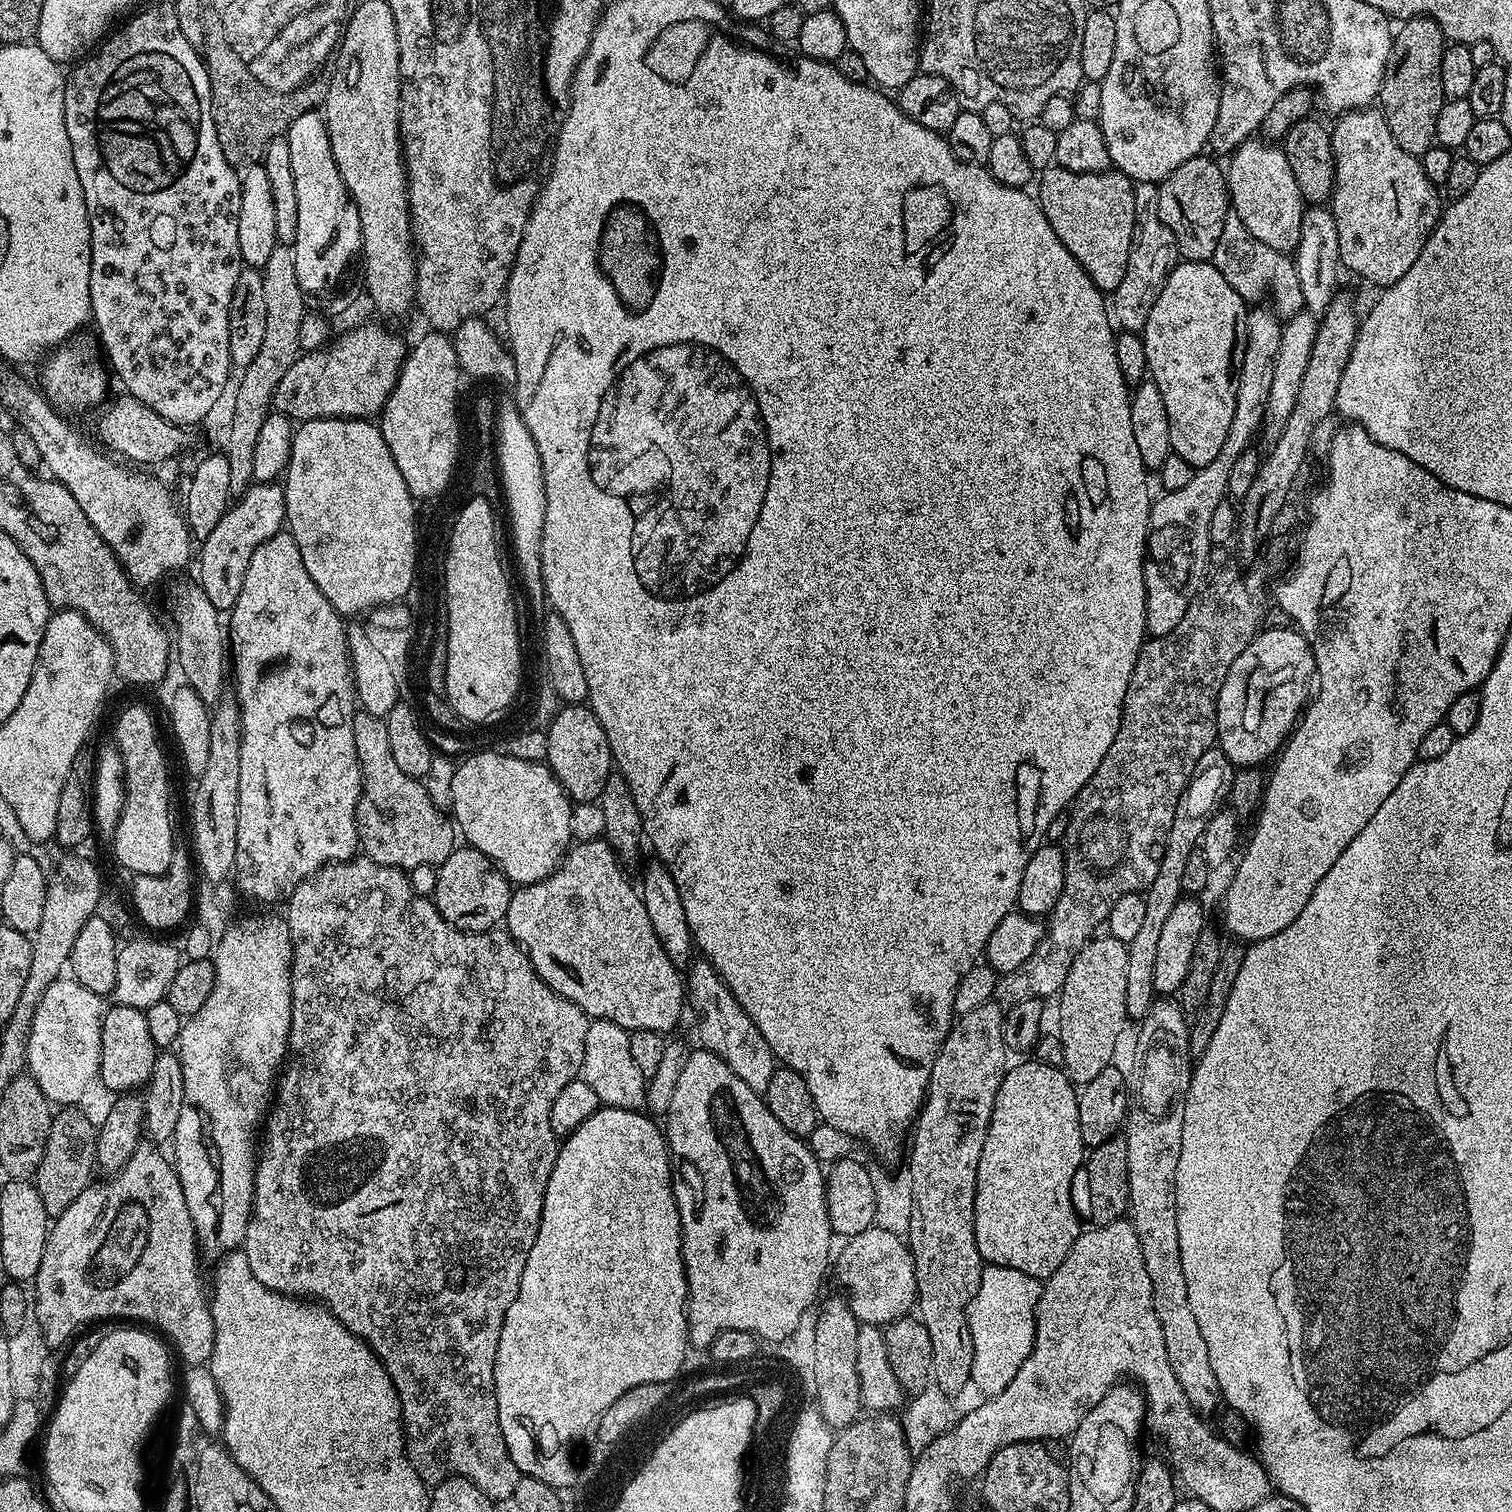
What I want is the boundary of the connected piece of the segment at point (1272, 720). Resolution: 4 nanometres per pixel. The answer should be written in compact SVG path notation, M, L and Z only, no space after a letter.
M1292 626L1287 627L1269 627L1255 636L1250 646L1246 646L1246 650L1242 650L1238 658L1234 658L1234 666L1230 666L1226 682L1222 682L1222 690L1216 699L1216 739L1218 746L1233 765L1260 766L1267 756L1275 757L1295 729L1306 707L1310 685L1314 680L1312 648L1308 645L1308 639L1299 630Z

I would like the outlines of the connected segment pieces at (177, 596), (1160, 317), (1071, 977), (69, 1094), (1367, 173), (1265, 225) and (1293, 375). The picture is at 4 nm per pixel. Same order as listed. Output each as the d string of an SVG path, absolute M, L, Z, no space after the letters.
M196 582L174 585L168 592L168 608L176 623L174 656L177 661L180 659L180 668L188 679L185 680L187 687L192 688L204 704L219 704L226 692L224 676L226 680L226 665L230 660L230 652L226 647L226 624L221 612L210 603L210 598L206 598Z
M1184 260L1166 278L1158 302L1150 306L1143 330L1146 346L1148 376L1161 391L1169 418L1170 446L1178 458L1186 458L1195 470L1210 466L1230 434L1230 422L1234 419L1236 376L1242 366L1242 354L1246 346L1246 326L1250 308L1238 291L1222 278L1215 266L1207 260Z
M1113 936L1093 938L1070 962L1070 974L1066 974L1066 982L1060 987L1060 1029L1058 1035L1062 1042L1062 1071L1072 1081L1073 1085L1089 1084L1102 1070L1106 1070L1113 1063L1112 1055L1120 1044L1120 1035L1124 1032L1124 1024L1129 1023L1126 1010L1126 958L1128 945L1123 944Z
M63 976L47 987L39 1000L27 1040L27 1069L49 1103L74 1106L97 1081L101 1062L103 997L86 989L73 977Z
M1379 107L1355 108L1337 120L1330 128L1336 159L1336 188L1330 207L1338 226L1340 262L1347 271L1349 268L1383 290L1398 282L1422 254L1422 246L1440 221L1441 193L1426 178L1419 159L1394 142Z
M1249 138L1231 153L1228 162L1226 179L1231 211L1255 238L1269 248L1285 254L1293 253L1301 234L1306 202L1301 198L1283 149L1258 138Z
M1303 310L1294 313L1283 321L1278 342L1278 354L1274 354L1274 378L1270 382L1270 398L1266 398L1264 422L1260 427L1258 440L1264 443L1265 449L1276 445L1278 438L1282 438L1282 430L1286 430L1286 422L1290 422L1290 414L1294 414L1294 402L1298 402L1298 390L1302 386L1302 377L1306 375L1306 365L1310 362L1310 350L1314 350L1314 338L1318 334L1318 318L1314 313Z

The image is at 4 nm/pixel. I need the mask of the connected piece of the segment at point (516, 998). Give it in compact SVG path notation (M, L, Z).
M360 854L360 855L357 855L357 856L356 856L356 857L355 857L355 858L353 858L353 859L351 859L351 860L342 860L342 861L339 861L339 862L337 862L337 863L334 863L334 864L327 864L327 866L325 866L325 868L321 868L321 869L320 869L320 871L319 871L319 872L317 872L317 873L316 873L316 875L314 875L314 876L312 876L312 877L310 877L310 879L309 879L309 880L304 880L304 881L302 881L302 882L301 882L301 884L300 884L300 885L298 885L298 887L297 887L297 888L295 888L295 889L294 889L294 891L293 891L293 892L292 892L292 894L291 894L291 896L289 896L289 897L288 897L288 899L287 899L287 901L286 901L286 907L288 907L288 912L287 912L287 911L286 911L286 919L287 919L287 922L288 922L288 929L289 929L289 930L290 930L290 938L291 938L291 939L292 939L292 1017L291 1017L291 1018L290 1018L290 1034L289 1034L289 1035L288 1035L288 1050L289 1050L289 1053L288 1053L288 1055L287 1055L287 1057L286 1057L286 1067L285 1067L285 1068L284 1068L284 1069L283 1069L283 1072L282 1072L282 1075L281 1075L281 1076L280 1076L280 1077L279 1077L279 1080L278 1080L278 1091L277 1091L277 1092L276 1092L276 1093L275 1093L275 1096L274 1096L274 1112L275 1112L275 1108L276 1108L276 1116L272 1116L272 1115L269 1115L269 1116L268 1116L268 1117L267 1117L267 1120L266 1120L266 1127L265 1127L265 1128L264 1128L264 1129L263 1129L263 1132L262 1132L262 1143L261 1143L261 1144L260 1144L260 1145L259 1145L259 1148L258 1148L258 1159L257 1159L257 1161L256 1161L256 1189L255 1189L255 1190L254 1190L254 1194L253 1194L253 1195L252 1195L252 1218L251 1218L251 1220L249 1220L249 1222L248 1222L248 1225L247 1225L247 1226L246 1226L246 1234L245 1234L245 1235L244 1235L244 1243L243 1243L243 1245L242 1245L242 1251L244 1251L244 1253L245 1253L245 1254L246 1254L246 1262L250 1262L250 1270L251 1270L251 1271L252 1271L252 1273L253 1273L253 1274L254 1274L254 1278L258 1278L258 1282L262 1282L262 1286L266 1286L266 1287L267 1287L267 1288L269 1288L269 1289L270 1289L270 1290L274 1290L274 1291L275 1291L275 1292L280 1292L280 1293L282 1293L282 1294L283 1294L283 1296L295 1296L295 1297L297 1297L297 1298L311 1298L311 1299L312 1299L312 1300L313 1300L313 1301L316 1301L316 1302L319 1302L319 1303L321 1303L321 1304L323 1304L323 1305L325 1305L325 1306L327 1306L327 1307L328 1307L328 1308L329 1308L329 1309L330 1309L330 1311L332 1311L332 1312L333 1312L333 1313L334 1313L334 1315L335 1315L335 1316L337 1316L337 1318L338 1318L338 1319L339 1319L339 1320L340 1320L340 1321L342 1321L342 1323L343 1323L343 1324L344 1324L344 1325L345 1325L345 1326L346 1326L346 1327L347 1327L347 1328L348 1328L348 1329L350 1329L350 1331L352 1331L352 1333L354 1333L354 1335L355 1335L355 1336L359 1336L359 1337L360 1337L360 1339L362 1339L362 1340L365 1340L365 1341L366 1341L366 1342L367 1342L367 1344L368 1344L368 1346L369 1346L369 1348L371 1348L371 1350L372 1350L372 1353L374 1353L374 1355L375 1355L375 1356L376 1356L376 1357L377 1357L377 1358L379 1358L379 1359L380 1359L380 1361L381 1361L381 1362L382 1362L382 1363L383 1363L383 1364L384 1364L384 1369L385 1369L385 1370L386 1370L386 1374L390 1374L390 1378L391 1378L391 1379L392 1379L392 1385L393 1385L393 1386L394 1386L394 1390L395 1390L395 1391L396 1391L396 1393L397 1393L397 1394L398 1394L398 1398L399 1398L399 1399L400 1399L400 1419L401 1419L401 1420L403 1420L403 1421L404 1421L404 1450L405 1450L405 1453L406 1453L406 1455L407 1455L407 1457L408 1457L408 1461L410 1461L410 1462L411 1462L411 1463L412 1463L412 1465L413 1465L413 1466L414 1466L414 1470L415 1470L415 1471L416 1471L416 1473L417 1473L417 1474L418 1474L418 1478L422 1478L422 1479L423 1479L423 1480L424 1480L424 1482L425 1482L425 1484L427 1484L427 1485L429 1485L429 1486L435 1486L435 1485L437 1485L437 1484L440 1484L440 1483L442 1483L442 1481L444 1481L444 1480L446 1480L446 1479L448 1479L448 1477L450 1477L450 1476L461 1476L461 1477L462 1477L462 1478L466 1478L466 1479L467 1479L467 1480L469 1480L469 1481L470 1481L470 1482L474 1482L474 1486L478 1486L478 1490L482 1490L482 1494L486 1494L486 1495L487 1495L487 1496L488 1496L488 1497L489 1497L489 1498L490 1498L490 1499L492 1499L492 1500L493 1500L493 1502L501 1502L501 1501L500 1501L500 1500L505 1500L505 1502L508 1502L508 1501L511 1501L511 1498L512 1498L512 1495L513 1495L513 1494L514 1494L514 1490L515 1490L515 1488L516 1488L516 1487L518 1487L518 1482L519 1482L519 1481L520 1481L520 1478L521 1478L521 1475L522 1475L522 1473L521 1473L521 1472L520 1472L520 1471L519 1471L519 1470L518 1470L518 1466L514 1466L514 1458L510 1458L510 1454L509 1454L509 1453L508 1453L508 1451L507 1451L507 1450L506 1450L506 1438L502 1438L502 1426L501 1426L501 1425L500 1425L500 1423L499 1423L499 1422L498 1422L498 1398L497 1398L497 1397L496 1397L496 1391L495 1391L495 1390L494 1390L494 1362L495 1362L495 1361L496 1361L496 1355L497 1355L497 1354L498 1354L498 1338L499 1338L499 1337L500 1337L500 1335L501 1335L501 1334L502 1334L502 1322L506 1322L506 1310L510 1310L510 1302L514 1302L514 1298L515 1298L515 1297L516 1297L516 1295L517 1295L517 1294L518 1294L518 1286L519 1286L519 1285L520 1285L520 1279L521 1279L521 1278L522 1278L522 1270L523 1270L523 1269L524 1269L524 1267L525 1267L525 1266L526 1266L526 1258L527 1258L527 1257L528 1257L528 1255L529 1255L529 1254L530 1254L530 1246L534 1246L534 1238L535 1238L535 1237L536 1237L536 1235L537 1235L537 1234L538 1234L538 1226L539 1226L539 1225L540 1225L540 1219L541 1219L541 1218L542 1218L542 1202L543 1202L543 1201L544 1201L544 1195L545 1195L545 1194L546 1194L546 1186L547 1186L547 1185L548 1185L548 1183L549 1183L549 1182L550 1182L550 1174L551 1174L551 1173L552 1173L552 1171L553 1171L553 1170L554 1170L554 1166L555 1166L555 1165L556 1165L556 1153L557 1153L557 1151L558 1151L558 1137L556 1137L556 1135L555 1135L555 1134L554 1134L554 1130L553 1130L553 1129L552 1129L552 1127L551 1127L551 1126L550 1126L550 1109L552 1109L552 1108L553 1108L553 1107L554 1107L554 1098L558 1098L558 1094L559 1094L559 1092L560 1092L560 1091L561 1091L561 1090L563 1090L563 1088L565 1088L565 1086L566 1086L566 1082L570 1082L570 1081L571 1081L571 1080L574 1080L574 1079L577 1079L577 1077L579 1077L579 1076L580 1076L580 1075L581 1075L581 1072L582 1072L582 1069L583 1069L583 1067L584 1067L584 1047L585 1047L585 1046L586 1046L586 1030L587 1030L587 1029L588 1029L588 1026L589 1026L589 1023L590 1023L590 1017L589 1017L589 1016L588 1016L588 1015L587 1015L587 1014L586 1014L586 1013L584 1013L584 1011L582 1011L582 1010L581 1010L581 1009L580 1009L580 1007L578 1007L578 1006L577 1006L577 1005L576 1005L576 1004L575 1004L575 1003L574 1003L574 1002L570 1002L570 1001L569 1001L569 1000L567 1000L567 999L566 999L566 998L562 998L562 997L561 997L561 996L560 996L560 995L559 995L559 994L558 994L558 993L557 993L557 992L555 992L555 991L554 991L554 989L553 989L553 988L551 988L551 987L550 987L550 986L546 986L546 982L542 982L542 978L541 978L541 977L540 977L540 975L539 975L539 974L538 974L538 973L536 973L536 971L535 971L535 970L534 970L534 966L533 966L533 965L532 965L532 963L531 963L531 962L530 962L530 958L529 958L529 957L528 957L528 956L527 956L527 955L526 955L526 954L525 954L525 953L524 953L524 949L523 949L523 948L521 948L521 947L520 947L520 945L519 945L519 944L517 944L517 943L516 943L516 941L515 941L515 940L513 940L513 939L512 939L512 937L511 937L511 936L509 936L509 935L508 935L508 933L507 933L507 931L504 931L504 930L489 930L489 931L487 931L487 932L463 932L463 931L462 931L462 930L458 930L458 929L457 929L457 928L455 928L455 927L454 927L454 926L450 926L450 922L446 922L446 921L445 921L445 920L444 920L444 919L442 919L442 917L440 917L440 915L439 915L439 914L438 914L438 910L437 910L437 909L436 909L436 905L435 905L435 904L433 904L433 903L432 903L432 901L431 901L431 899L429 899L429 897L426 897L426 896L420 896L420 895L418 895L418 893L417 893L417 892L416 892L416 891L414 891L414 889L413 889L413 888L412 888L412 887L411 887L411 886L410 886L410 882L409 882L409 881L408 881L408 873L407 873L407 871L405 871L405 869L402 869L402 868L391 868L391 867L390 867L390 866L382 866L382 865L381 865L381 864L379 864L379 863L378 863L378 862L374 862L374 861L373 861L373 860L370 860L370 859L368 859L368 857L367 857L367 856L365 856L365 855L363 855L363 854Z

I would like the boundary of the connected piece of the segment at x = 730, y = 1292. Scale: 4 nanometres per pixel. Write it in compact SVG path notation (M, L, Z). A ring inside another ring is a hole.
M699 1050L687 1053L682 1072L678 1074L678 1084L674 1086L674 1098L670 1098L670 1106L666 1113L666 1119L662 1127L664 1135L668 1138L669 1153L677 1161L685 1160L688 1164L696 1167L696 1188L690 1181L684 1180L675 1185L676 1195L681 1201L692 1200L696 1196L696 1216L681 1215L682 1226L682 1258L684 1259L684 1273L688 1283L688 1338L693 1349L707 1349L712 1339L720 1332L726 1330L742 1330L750 1332L753 1336L764 1342L784 1342L788 1336L800 1324L804 1311L817 1303L816 1295L820 1292L820 1283L824 1275L830 1272L830 1257L832 1252L832 1240L834 1233L830 1226L828 1207L826 1206L826 1194L824 1193L824 1182L826 1179L825 1169L822 1167L803 1139L786 1131L770 1114L770 1110L764 1104L764 1097L759 1092L750 1090L742 1078L738 1078L713 1052Z

